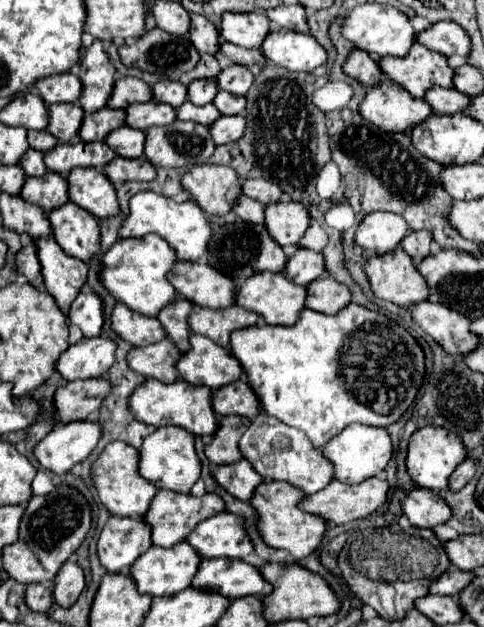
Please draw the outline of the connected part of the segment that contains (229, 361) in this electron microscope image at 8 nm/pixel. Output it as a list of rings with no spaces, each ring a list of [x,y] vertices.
[[[190,334],[190,350],[180,356],[176,370],[182,380],[186,380],[190,384],[198,384],[198,386],[208,386],[210,390],[222,388],[222,386],[242,378],[242,368],[238,368],[238,360],[234,360],[234,356],[230,356],[230,350],[214,344],[212,340],[208,340],[202,334]]]

